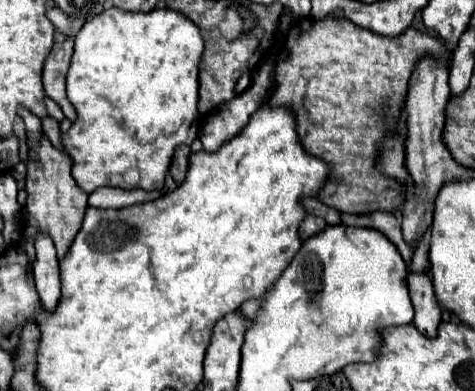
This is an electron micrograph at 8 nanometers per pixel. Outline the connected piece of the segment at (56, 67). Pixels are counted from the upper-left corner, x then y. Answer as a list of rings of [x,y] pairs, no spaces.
[[[65,39],[63,43],[53,45],[43,67],[43,87],[45,87],[45,95],[51,97],[61,107],[65,117],[69,121],[75,121],[77,111],[65,93],[65,77],[71,63],[71,55],[73,55],[73,39]]]

